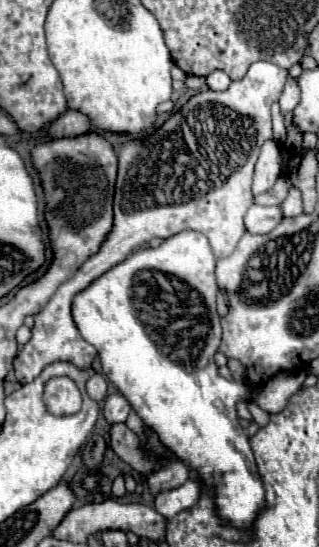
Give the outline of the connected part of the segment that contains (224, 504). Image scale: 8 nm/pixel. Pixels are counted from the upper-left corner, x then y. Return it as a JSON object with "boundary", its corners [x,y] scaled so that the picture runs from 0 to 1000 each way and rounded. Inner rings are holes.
{"boundary":[[[564,424],[564,428],[545,428],[533,435],[520,435],[495,453],[433,453],[420,457],[395,475],[382,475],[370,486],[351,486],[332,501],[307,505],[295,516],[282,516],[282,523],[270,523],[270,530],[251,530],[238,541],[232,541],[232,552],[226,552],[226,581],[238,589],[238,600],[251,607],[251,614],[288,629],[301,640],[307,640],[307,651],[313,651],[313,665],[320,665],[320,680],[332,684],[332,691],[395,724],[395,731],[414,739],[414,746],[426,750],[426,757],[445,764],[445,771],[458,779],[470,779],[476,786],[495,790],[495,797],[508,801],[508,808],[577,845],[589,845],[602,856],[614,856],[627,863],[627,874],[639,881],[646,892],[665,892],[677,899],[677,925],[683,925],[683,940],[696,947],[708,947],[721,958],[746,962],[746,965],[777,965],[790,962],[796,947],[803,947],[803,936],[828,925],[828,888],[821,888],[821,878],[803,863],[803,845],[796,845],[796,834],[790,834],[790,823],[777,815],[777,797],[765,793],[765,786],[752,782],[746,775],[746,761],[740,761],[740,746],[734,739],[752,731],[752,728],[777,728],[777,717],[765,709],[759,698],[721,698],[708,691],[696,691],[683,684],[683,669],[671,662],[671,647],[690,633],[690,614],[696,614],[696,603],[690,603],[690,578],[677,570],[677,534],[683,534],[683,523],[677,523],[677,508],[671,508],[671,486],[677,486],[677,472],[665,468],[665,457],[658,457],[658,446],[652,446],[652,435],[639,428],[621,428],[621,424]],[[539,622],[552,622],[552,633],[577,633],[577,636],[596,636],[596,669],[571,665],[571,662],[545,662],[533,658],[533,651],[520,647],[520,636],[508,629],[539,629]]]}

